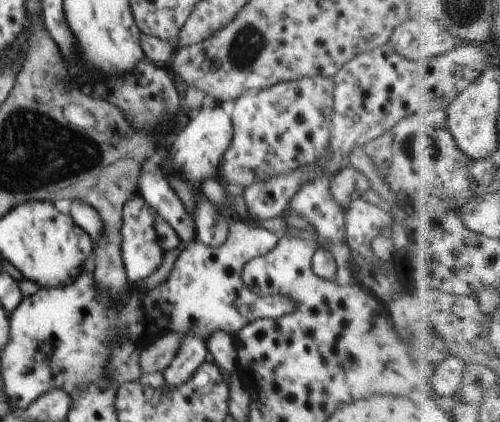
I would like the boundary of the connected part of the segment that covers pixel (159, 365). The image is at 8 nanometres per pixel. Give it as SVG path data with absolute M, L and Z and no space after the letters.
M168 332L149 345L146 344L139 355L139 365L143 373L162 373L170 365L182 343L183 337L179 332Z

